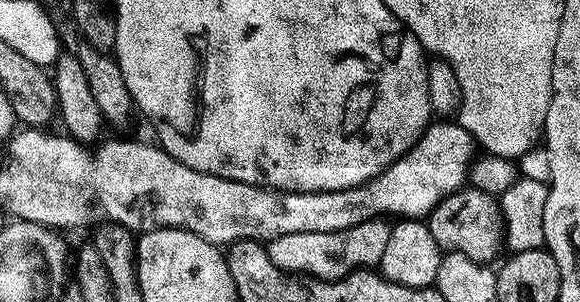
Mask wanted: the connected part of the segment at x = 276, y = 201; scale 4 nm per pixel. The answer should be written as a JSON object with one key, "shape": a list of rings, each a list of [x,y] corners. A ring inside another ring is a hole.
{"shape":[[[438,120],[426,127],[420,140],[400,160],[396,160],[371,182],[353,186],[347,190],[293,194],[287,190],[271,190],[265,186],[253,186],[188,168],[157,144],[146,142],[122,142],[119,146],[95,145],[86,153],[90,162],[90,182],[98,186],[102,194],[101,213],[110,217],[111,223],[128,228],[131,232],[148,230],[187,230],[219,248],[229,247],[231,242],[252,240],[263,244],[276,240],[276,236],[292,236],[292,232],[340,232],[356,224],[382,220],[389,216],[398,220],[422,220],[440,203],[467,185],[470,163],[476,157],[474,138],[454,120]]]}

